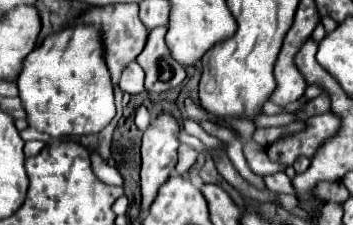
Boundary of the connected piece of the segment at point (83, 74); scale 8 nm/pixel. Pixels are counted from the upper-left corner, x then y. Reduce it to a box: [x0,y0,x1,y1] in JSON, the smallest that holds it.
[17,25,115,139]

